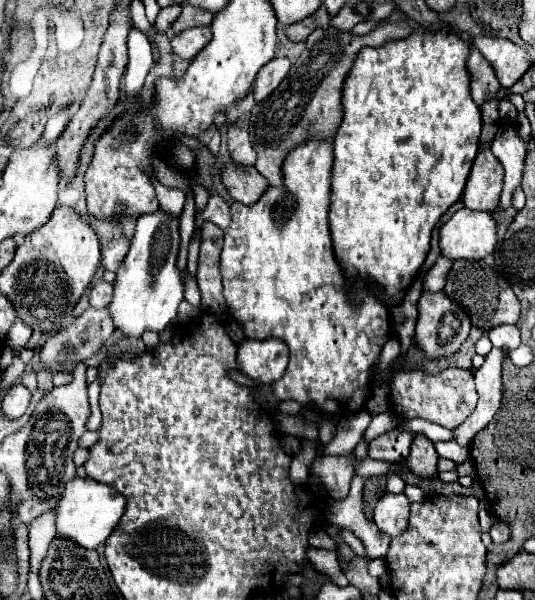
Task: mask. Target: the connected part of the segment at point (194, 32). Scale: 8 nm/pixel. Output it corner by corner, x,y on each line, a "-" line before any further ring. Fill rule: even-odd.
197,26
197,28
187,28
179,34
173,36
171,46
173,52
185,60
193,60
213,38
209,26

